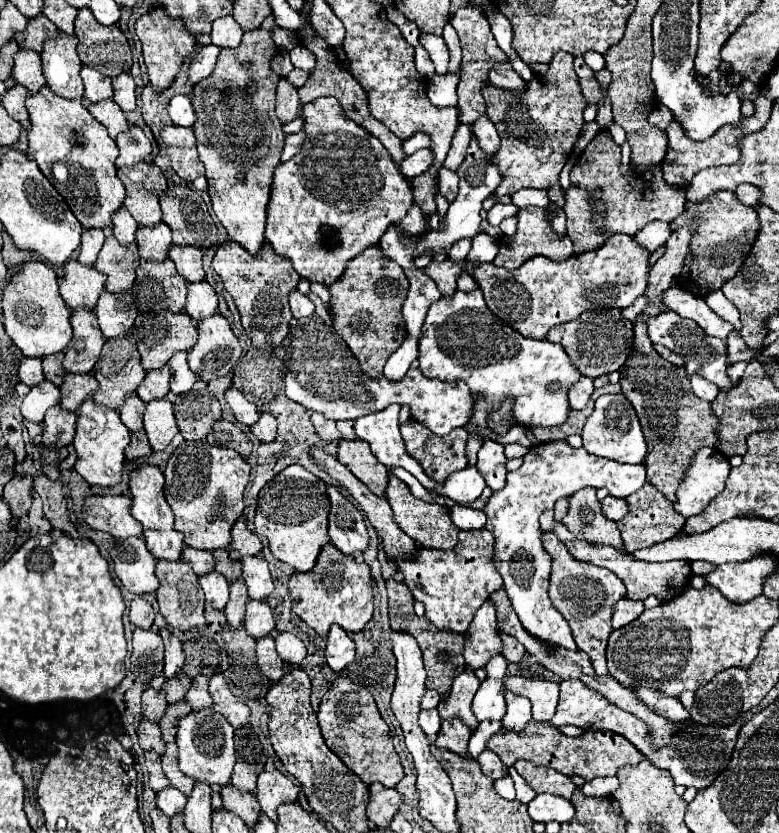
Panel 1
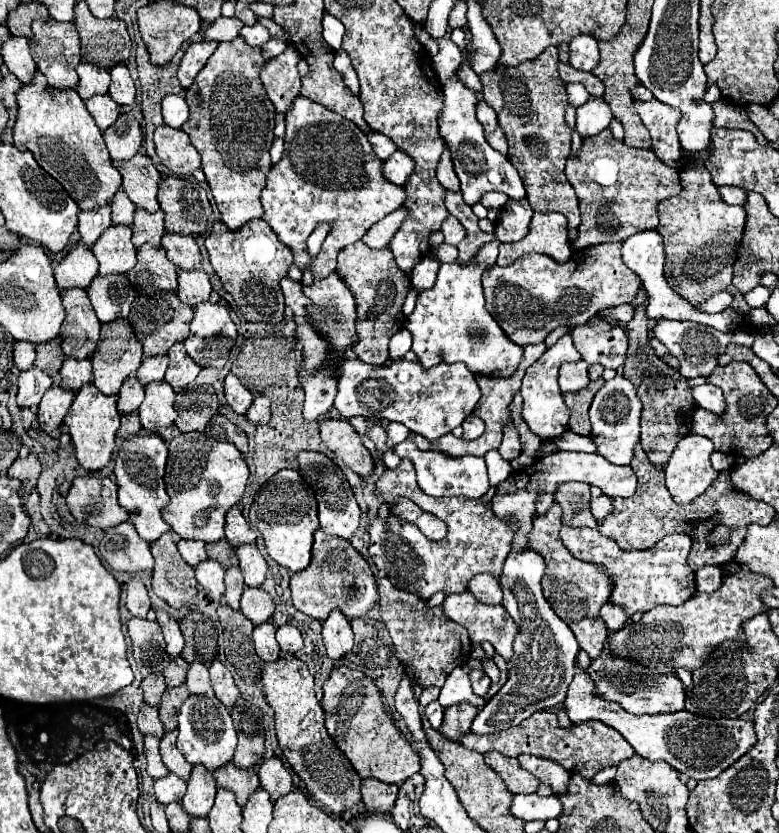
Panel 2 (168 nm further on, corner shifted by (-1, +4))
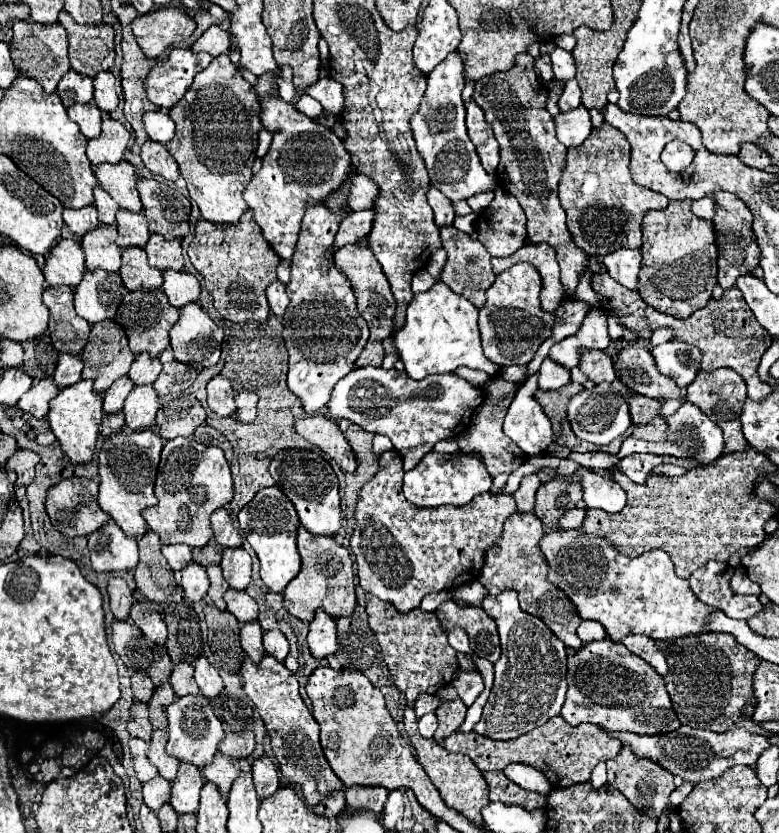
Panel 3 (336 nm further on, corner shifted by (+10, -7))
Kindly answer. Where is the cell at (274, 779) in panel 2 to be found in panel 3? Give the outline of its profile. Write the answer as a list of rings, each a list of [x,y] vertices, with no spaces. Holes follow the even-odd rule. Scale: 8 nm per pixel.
[[[259,757],[253,763],[253,783],[259,799],[271,797],[279,789],[279,775],[269,757]]]

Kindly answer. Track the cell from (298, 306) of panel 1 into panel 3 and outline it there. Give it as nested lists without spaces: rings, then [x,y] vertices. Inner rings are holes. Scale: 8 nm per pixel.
[[[279,279],[269,283],[269,287],[267,287],[267,301],[269,301],[271,311],[277,317],[283,317],[287,305],[289,305],[289,299],[287,299],[287,293],[285,293],[285,285]]]

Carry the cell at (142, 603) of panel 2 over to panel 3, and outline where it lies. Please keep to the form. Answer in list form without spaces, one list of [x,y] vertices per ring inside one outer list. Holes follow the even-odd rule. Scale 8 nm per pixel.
[[[109,577],[107,579],[107,593],[111,599],[111,611],[115,619],[125,619],[129,615],[129,607],[133,603],[133,595],[127,587],[127,583],[121,577]]]

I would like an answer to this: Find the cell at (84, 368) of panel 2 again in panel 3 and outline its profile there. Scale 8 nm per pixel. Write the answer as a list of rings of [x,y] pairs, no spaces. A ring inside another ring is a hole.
[[[61,353],[55,373],[53,373],[57,387],[69,387],[69,385],[77,383],[81,379],[81,369],[83,369],[83,361],[79,355]]]

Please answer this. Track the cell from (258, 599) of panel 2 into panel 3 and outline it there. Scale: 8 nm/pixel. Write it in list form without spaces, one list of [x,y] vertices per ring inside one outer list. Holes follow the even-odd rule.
[[[227,589],[227,591],[225,591],[225,603],[227,603],[227,609],[237,617],[239,623],[255,621],[257,615],[259,615],[259,607],[257,607],[257,603],[247,595],[247,591]]]

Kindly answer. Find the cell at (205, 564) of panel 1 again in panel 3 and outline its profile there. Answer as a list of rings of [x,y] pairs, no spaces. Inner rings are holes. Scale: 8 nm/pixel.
[[[163,545],[161,551],[173,571],[181,571],[185,565],[191,563],[191,547],[189,545]]]

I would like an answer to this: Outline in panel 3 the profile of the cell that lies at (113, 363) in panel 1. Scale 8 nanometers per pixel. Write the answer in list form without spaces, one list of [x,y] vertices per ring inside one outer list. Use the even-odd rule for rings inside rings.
[[[109,319],[109,321],[101,321],[97,325],[91,325],[91,335],[89,335],[89,341],[87,341],[85,349],[81,351],[81,359],[85,363],[83,379],[93,379],[95,381],[95,391],[103,393],[105,389],[111,387],[111,383],[115,379],[129,373],[129,367],[131,367],[135,355],[127,347],[127,335],[121,329],[121,325]]]

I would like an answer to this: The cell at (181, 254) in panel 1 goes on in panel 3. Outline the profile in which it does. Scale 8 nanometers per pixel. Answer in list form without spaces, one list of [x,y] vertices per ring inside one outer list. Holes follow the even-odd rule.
[[[151,235],[145,251],[149,255],[149,265],[163,269],[183,269],[183,255],[179,239],[165,239],[163,235]]]

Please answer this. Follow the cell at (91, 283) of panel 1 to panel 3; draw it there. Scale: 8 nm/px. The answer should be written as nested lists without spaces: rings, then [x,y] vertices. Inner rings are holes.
[[[61,239],[49,251],[43,265],[43,277],[47,285],[69,285],[75,287],[85,273],[85,259],[81,245],[75,239]]]

